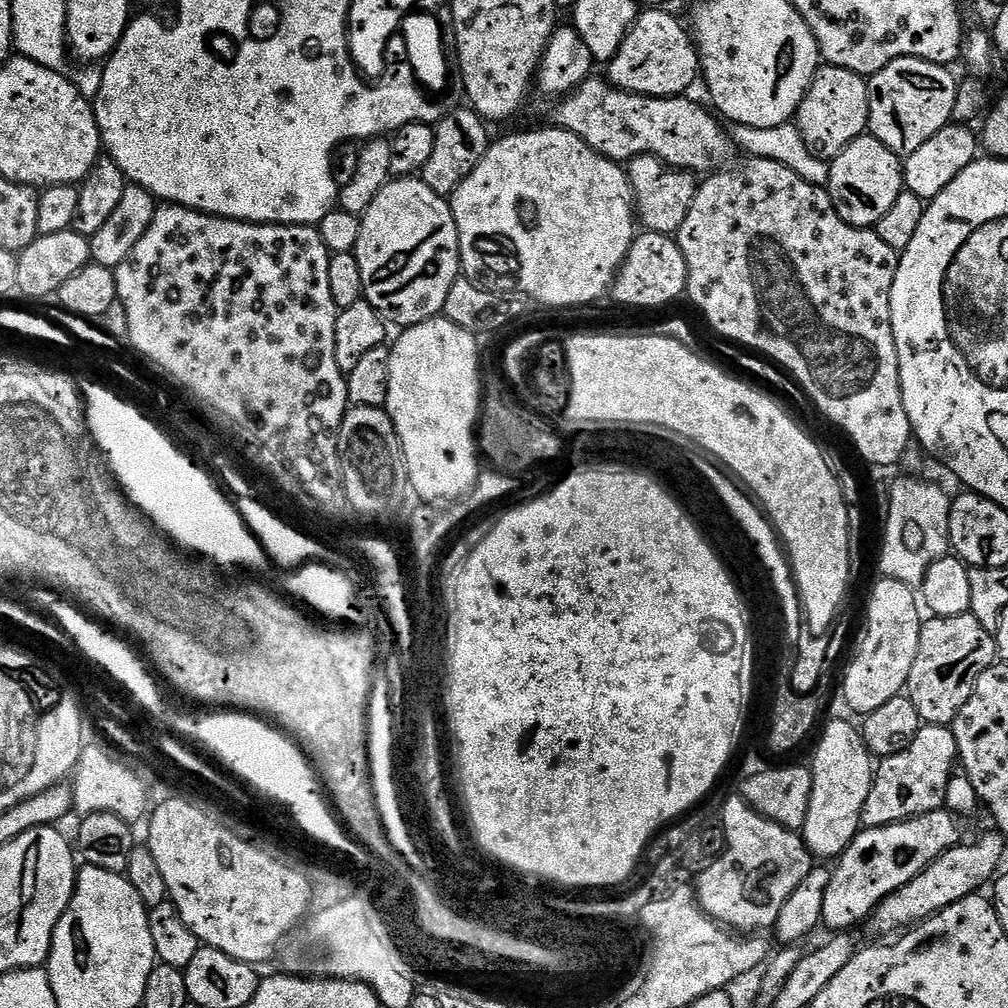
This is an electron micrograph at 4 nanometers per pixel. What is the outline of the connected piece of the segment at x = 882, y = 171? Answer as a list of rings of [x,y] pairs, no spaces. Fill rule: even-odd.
[[[865,134],[856,140],[850,141],[830,161],[829,180],[826,187],[830,198],[834,202],[834,210],[838,210],[838,214],[844,221],[852,224],[855,228],[872,228],[880,221],[882,214],[886,214],[886,210],[890,210],[890,206],[894,206],[894,201],[898,199],[898,194],[905,191],[904,165],[901,157],[891,152],[882,142],[878,142],[878,138],[874,138],[871,134]]]

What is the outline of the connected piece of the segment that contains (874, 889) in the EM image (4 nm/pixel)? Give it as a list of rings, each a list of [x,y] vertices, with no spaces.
[[[941,810],[914,816],[910,820],[898,820],[895,824],[887,824],[881,828],[864,828],[857,832],[851,846],[835,861],[836,869],[834,867],[831,869],[826,894],[822,898],[823,927],[833,928],[831,930],[833,933],[840,934],[850,930],[848,928],[859,920],[867,921],[881,900],[885,900],[887,896],[906,886],[906,882],[910,882],[918,873],[926,870],[926,866],[933,864],[943,852],[949,852],[951,848],[961,843],[959,823],[961,824],[961,821],[953,813]]]

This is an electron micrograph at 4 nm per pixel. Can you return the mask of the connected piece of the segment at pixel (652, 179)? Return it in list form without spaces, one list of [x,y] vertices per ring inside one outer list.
[[[635,156],[633,160],[627,161],[626,171],[639,223],[650,232],[667,236],[675,234],[682,222],[686,222],[686,214],[690,214],[698,187],[697,177],[691,172],[668,167],[657,156]]]

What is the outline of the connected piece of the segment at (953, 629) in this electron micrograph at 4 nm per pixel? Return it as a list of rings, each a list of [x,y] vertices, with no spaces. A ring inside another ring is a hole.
[[[969,614],[958,618],[932,616],[925,619],[920,626],[918,654],[910,669],[906,689],[921,721],[924,724],[951,725],[962,706],[970,702],[970,694],[974,694],[978,678],[982,678],[984,671],[997,660],[995,635],[987,632],[978,618]]]

